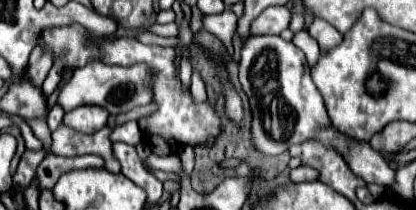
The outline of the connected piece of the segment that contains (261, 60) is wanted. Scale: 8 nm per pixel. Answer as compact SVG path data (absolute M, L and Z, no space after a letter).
M281 36L247 38L241 48L239 82L249 98L249 106L253 114L251 142L257 152L267 156L277 156L293 144L317 140L329 148L335 148L349 164L351 172L355 172L367 184L369 182L375 182L379 186L393 184L395 170L377 150L369 146L369 142L351 138L339 132L331 124L323 98L309 76L309 64L305 60L305 54L293 42L287 42Z

